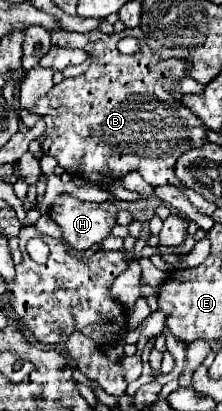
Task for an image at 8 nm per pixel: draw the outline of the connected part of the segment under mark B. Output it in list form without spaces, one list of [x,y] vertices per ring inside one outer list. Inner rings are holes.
[[[98,33],[98,39],[94,43],[94,49],[86,51],[92,55],[90,69],[74,79],[66,79],[60,85],[52,87],[52,93],[42,97],[36,105],[30,107],[30,113],[38,115],[50,115],[56,129],[52,135],[48,135],[42,143],[42,151],[46,155],[52,155],[58,165],[70,173],[74,179],[88,181],[92,185],[110,185],[118,181],[128,171],[138,171],[144,181],[150,185],[180,185],[180,181],[174,175],[174,163],[176,159],[192,149],[206,143],[206,127],[202,121],[188,109],[182,107],[180,97],[186,93],[202,93],[204,85],[196,83],[190,75],[190,61],[184,59],[166,59],[164,67],[156,53],[152,53],[150,47],[142,47],[140,51],[132,55],[122,55],[118,51],[118,41],[122,37],[118,33],[106,35]],[[50,97],[60,99],[60,107],[52,107],[48,103]]]

